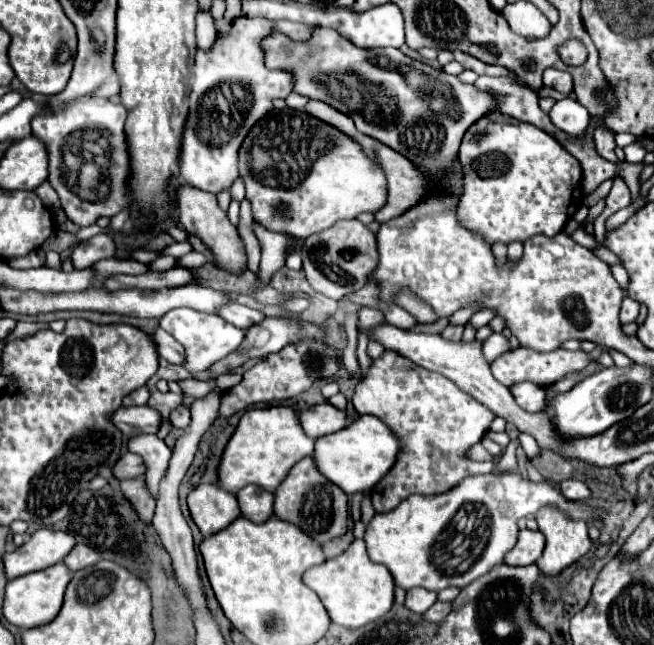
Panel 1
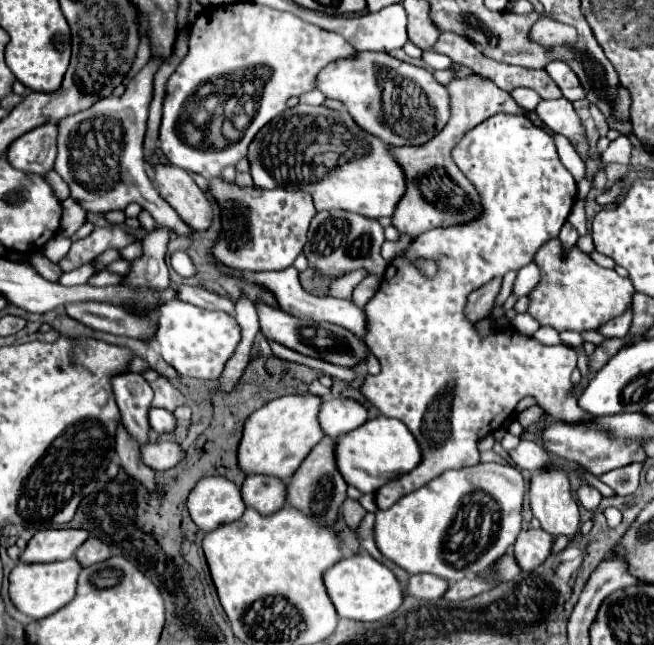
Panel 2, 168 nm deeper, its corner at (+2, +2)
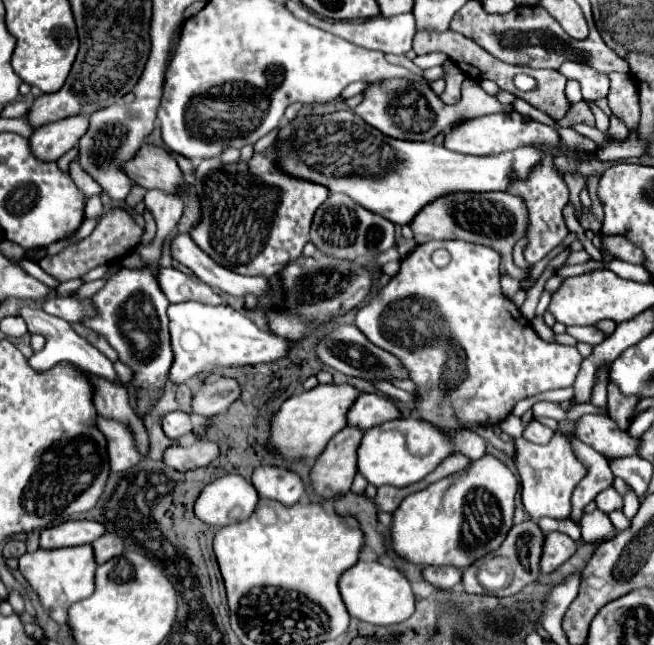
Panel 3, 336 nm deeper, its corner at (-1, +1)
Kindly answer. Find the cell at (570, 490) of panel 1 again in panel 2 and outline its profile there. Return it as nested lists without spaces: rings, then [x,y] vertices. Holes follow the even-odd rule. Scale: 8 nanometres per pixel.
[[[582,485],[582,487],[578,487],[578,491],[576,491],[576,499],[582,503],[582,507],[584,507],[586,511],[596,513],[596,511],[598,511],[598,505],[600,505],[602,495],[600,495],[600,491],[598,491],[598,489],[588,487],[588,485]]]

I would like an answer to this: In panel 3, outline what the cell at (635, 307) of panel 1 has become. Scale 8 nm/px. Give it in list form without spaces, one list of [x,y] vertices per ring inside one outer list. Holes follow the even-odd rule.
[[[571,326],[571,328],[567,328],[567,334],[573,336],[577,342],[587,342],[591,346],[595,346],[595,344],[605,340],[603,332],[597,330],[595,326]]]

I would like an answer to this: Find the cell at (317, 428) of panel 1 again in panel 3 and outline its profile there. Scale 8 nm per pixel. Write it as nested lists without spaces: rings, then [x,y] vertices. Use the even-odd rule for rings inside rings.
[[[363,394],[357,398],[355,406],[349,408],[347,424],[369,430],[373,426],[395,420],[399,416],[401,416],[401,410],[397,408],[397,404],[393,400],[389,400],[381,394]]]

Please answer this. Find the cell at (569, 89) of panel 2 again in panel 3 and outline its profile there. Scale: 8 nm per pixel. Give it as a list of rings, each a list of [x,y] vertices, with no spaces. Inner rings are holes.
[[[567,60],[561,64],[559,72],[581,84],[585,100],[599,100],[609,94],[609,78],[603,76],[601,72],[595,72],[589,64]]]

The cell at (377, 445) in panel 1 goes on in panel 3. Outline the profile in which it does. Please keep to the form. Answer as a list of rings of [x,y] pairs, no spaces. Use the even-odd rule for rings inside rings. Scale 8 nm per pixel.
[[[397,418],[385,424],[379,424],[365,432],[359,446],[359,472],[373,486],[409,486],[423,480],[429,472],[433,472],[451,452],[463,452],[469,460],[477,460],[485,454],[487,442],[471,430],[455,432],[455,436],[447,436],[443,430],[429,426],[419,418]]]

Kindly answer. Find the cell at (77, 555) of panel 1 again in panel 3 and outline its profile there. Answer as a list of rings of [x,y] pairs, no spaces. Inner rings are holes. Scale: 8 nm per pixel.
[[[105,532],[103,536],[99,536],[93,542],[93,550],[95,550],[97,564],[105,564],[107,560],[111,560],[123,552],[123,538],[117,536],[115,532]]]

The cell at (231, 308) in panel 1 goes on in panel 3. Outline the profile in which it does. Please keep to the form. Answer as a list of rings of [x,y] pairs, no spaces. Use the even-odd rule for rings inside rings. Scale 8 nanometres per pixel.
[[[159,266],[159,288],[163,288],[163,294],[169,302],[187,302],[197,300],[205,304],[221,304],[221,296],[213,292],[207,284],[203,284],[197,276],[185,276],[181,270],[173,266]]]

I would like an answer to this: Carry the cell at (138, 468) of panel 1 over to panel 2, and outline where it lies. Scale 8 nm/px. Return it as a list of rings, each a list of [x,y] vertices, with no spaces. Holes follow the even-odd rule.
[[[168,441],[148,443],[144,445],[144,451],[142,451],[144,463],[152,467],[154,471],[166,471],[166,469],[176,467],[182,455],[184,455],[182,447],[178,443],[168,443]]]

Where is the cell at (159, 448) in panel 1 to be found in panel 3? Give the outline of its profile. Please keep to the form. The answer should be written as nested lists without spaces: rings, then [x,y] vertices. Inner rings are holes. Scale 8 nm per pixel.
[[[21,306],[21,308],[19,308],[19,316],[27,322],[31,334],[41,334],[41,336],[45,336],[45,340],[47,340],[45,348],[29,358],[29,364],[31,364],[37,372],[45,372],[45,370],[53,368],[55,364],[59,364],[61,360],[71,360],[71,364],[75,364],[75,366],[79,366],[79,368],[83,368],[83,370],[87,370],[87,372],[93,372],[93,374],[103,376],[103,378],[107,378],[107,380],[119,382],[119,378],[117,378],[117,374],[115,374],[115,370],[113,370],[113,362],[107,360],[107,358],[105,358],[97,348],[93,348],[87,340],[83,340],[81,336],[77,336],[77,334],[73,332],[73,328],[69,326],[69,322],[65,322],[65,320],[61,320],[61,318],[57,318],[57,316],[45,314],[45,312],[39,310],[39,308],[29,308],[29,306]]]

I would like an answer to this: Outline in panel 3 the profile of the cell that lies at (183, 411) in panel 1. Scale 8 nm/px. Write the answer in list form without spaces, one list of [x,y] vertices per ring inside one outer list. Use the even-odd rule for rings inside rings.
[[[219,378],[203,382],[193,398],[193,412],[205,418],[227,412],[227,408],[239,398],[241,384],[235,378]]]

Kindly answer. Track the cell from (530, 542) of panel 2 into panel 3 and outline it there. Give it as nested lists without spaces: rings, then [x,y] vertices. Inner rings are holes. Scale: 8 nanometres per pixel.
[[[551,532],[545,536],[543,556],[541,556],[541,572],[549,574],[555,572],[563,562],[567,562],[577,550],[577,542],[571,540],[567,534]]]

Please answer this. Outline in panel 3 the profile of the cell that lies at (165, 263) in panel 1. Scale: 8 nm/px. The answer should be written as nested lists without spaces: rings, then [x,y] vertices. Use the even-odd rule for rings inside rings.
[[[93,280],[93,282],[87,282],[87,284],[83,284],[83,286],[75,292],[73,298],[87,298],[87,296],[93,296],[103,284],[105,284],[105,280]]]

